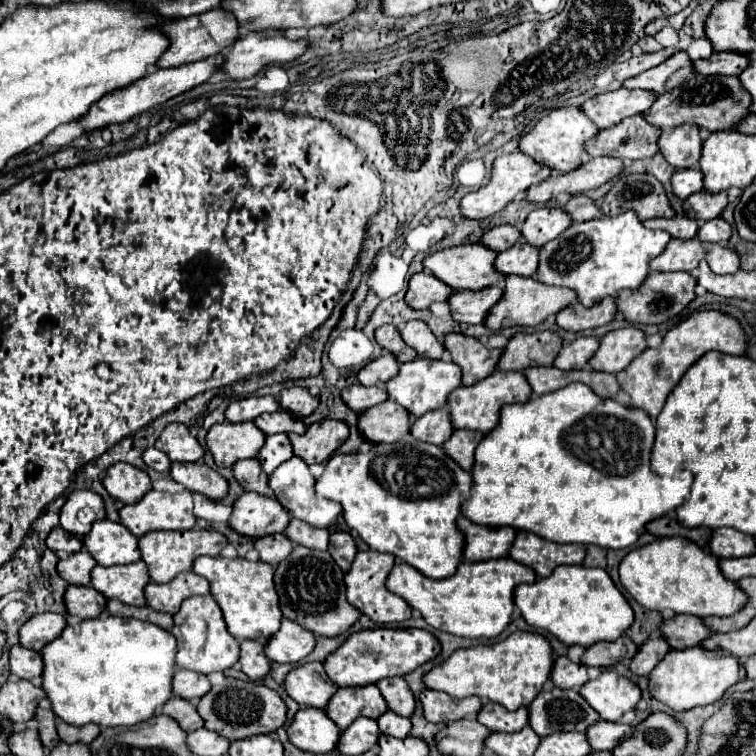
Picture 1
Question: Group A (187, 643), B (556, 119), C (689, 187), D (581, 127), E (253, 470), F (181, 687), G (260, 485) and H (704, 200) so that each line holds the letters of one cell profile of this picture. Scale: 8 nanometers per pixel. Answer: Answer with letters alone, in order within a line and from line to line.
A
B D
C
E G
F
H

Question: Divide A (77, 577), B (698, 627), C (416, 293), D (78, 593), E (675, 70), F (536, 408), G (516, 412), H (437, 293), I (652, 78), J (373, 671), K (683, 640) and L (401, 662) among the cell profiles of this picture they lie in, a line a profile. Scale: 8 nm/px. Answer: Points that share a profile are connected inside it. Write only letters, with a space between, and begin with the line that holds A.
A
B K
C H
D
E I
F G
J L

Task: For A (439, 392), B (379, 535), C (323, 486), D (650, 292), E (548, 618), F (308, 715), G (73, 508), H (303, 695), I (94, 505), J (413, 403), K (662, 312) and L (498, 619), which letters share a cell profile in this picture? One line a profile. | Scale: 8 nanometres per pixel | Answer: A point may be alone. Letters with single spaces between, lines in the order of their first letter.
A J
B C
D K
E
F
G I
H
L

